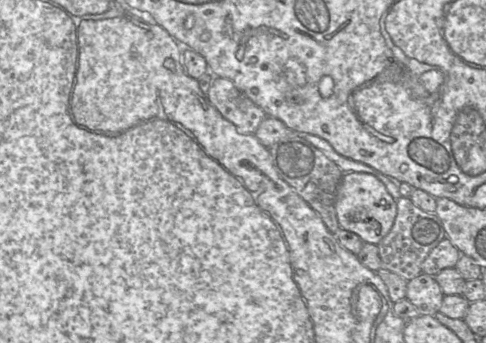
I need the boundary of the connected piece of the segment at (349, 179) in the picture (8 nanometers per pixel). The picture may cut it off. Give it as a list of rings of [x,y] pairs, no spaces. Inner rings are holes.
[[[346,172],[336,195],[336,215],[340,228],[357,234],[364,243],[379,244],[389,233],[397,216],[397,201],[384,183],[370,173]]]

